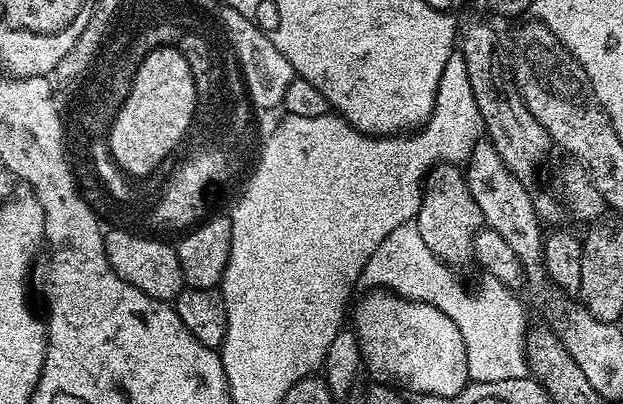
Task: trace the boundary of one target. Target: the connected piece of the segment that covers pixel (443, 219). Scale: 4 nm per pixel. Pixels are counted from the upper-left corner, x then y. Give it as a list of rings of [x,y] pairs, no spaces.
[[[437,164],[427,174],[423,201],[415,215],[425,245],[436,258],[450,266],[471,264],[474,257],[474,237],[484,227],[483,215],[467,185],[464,169],[457,164]]]

